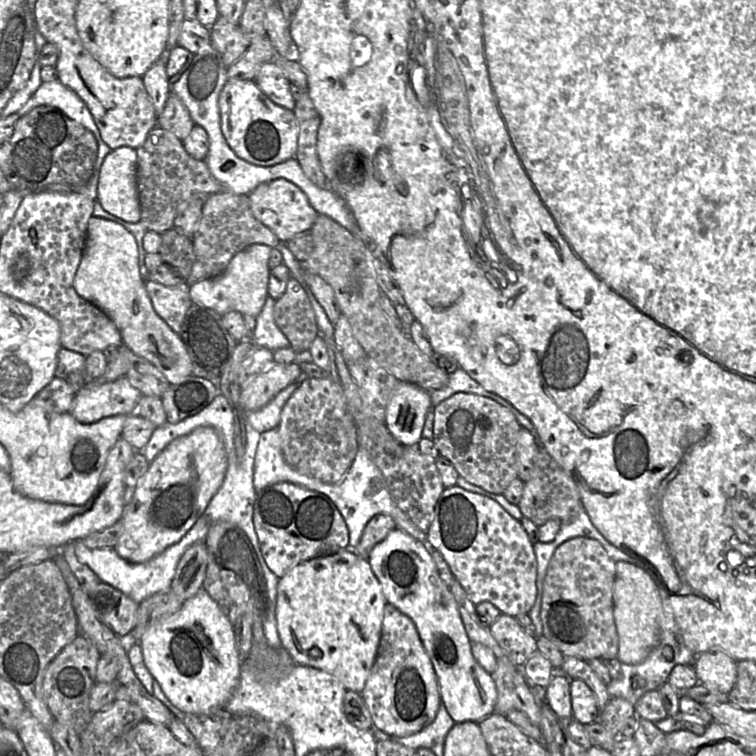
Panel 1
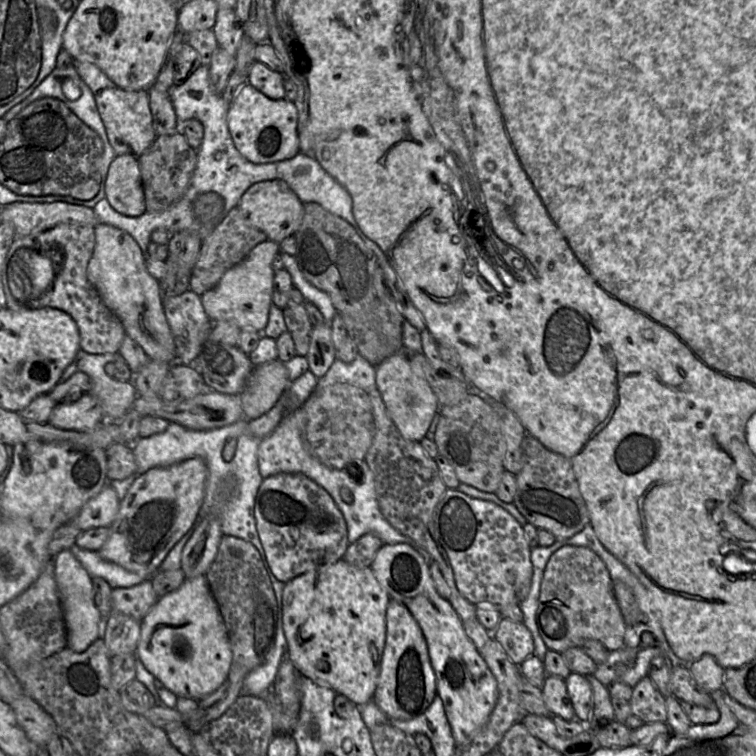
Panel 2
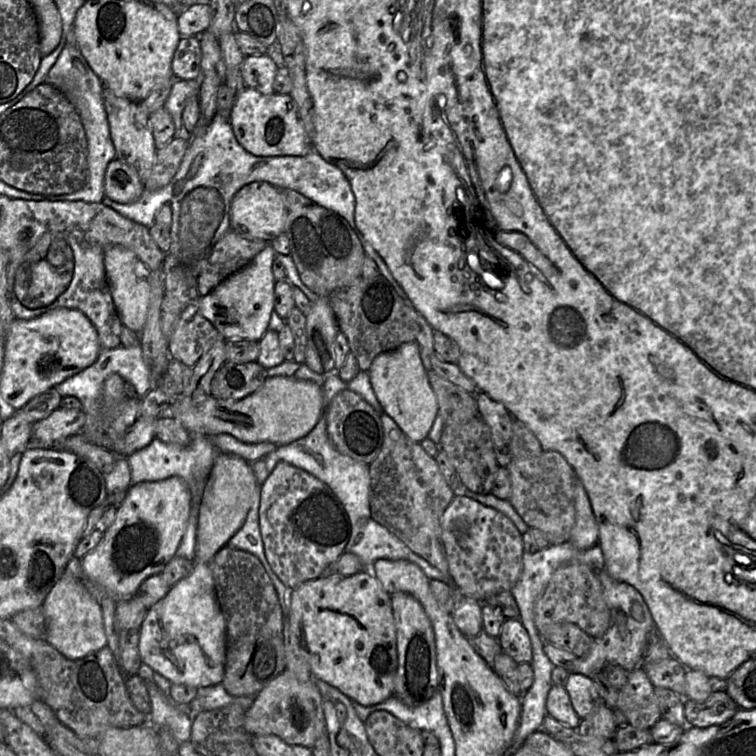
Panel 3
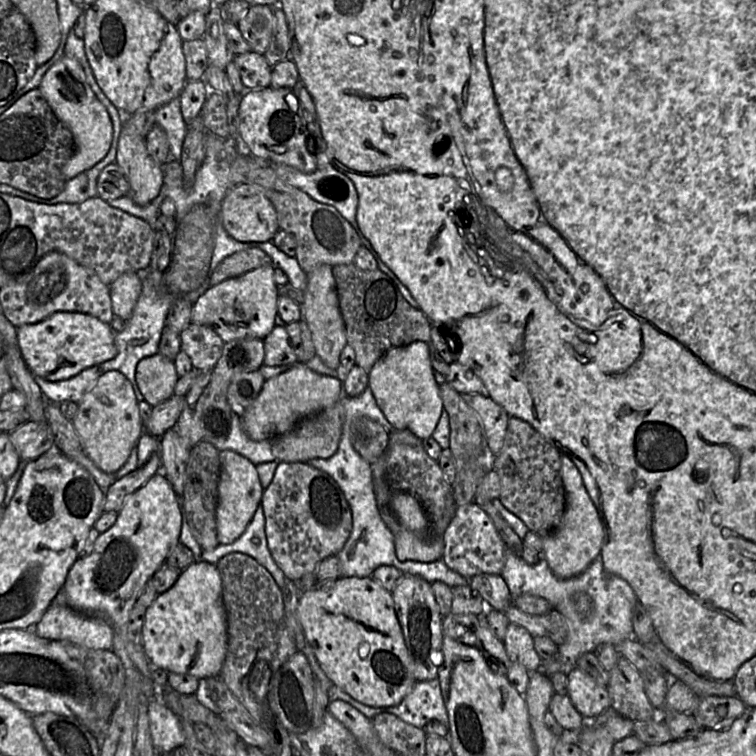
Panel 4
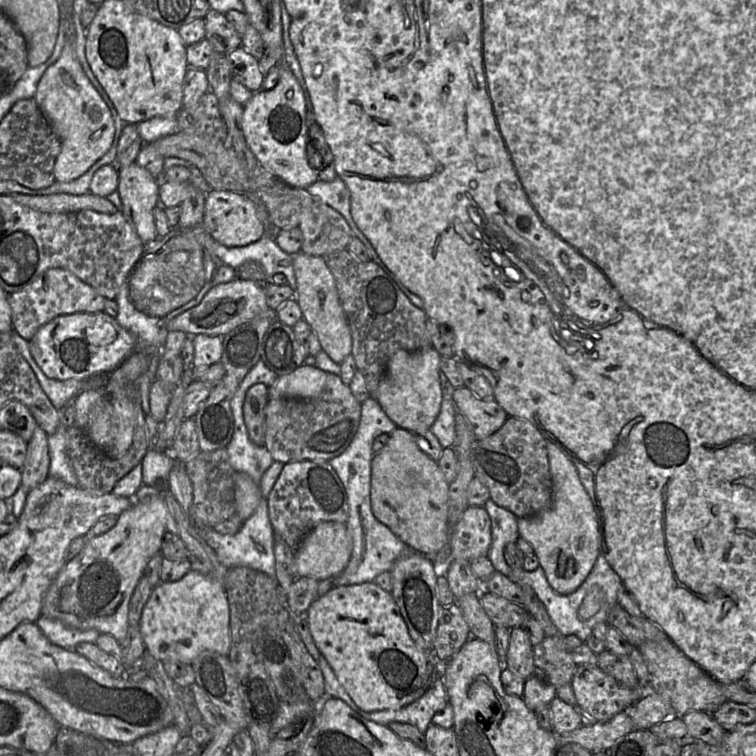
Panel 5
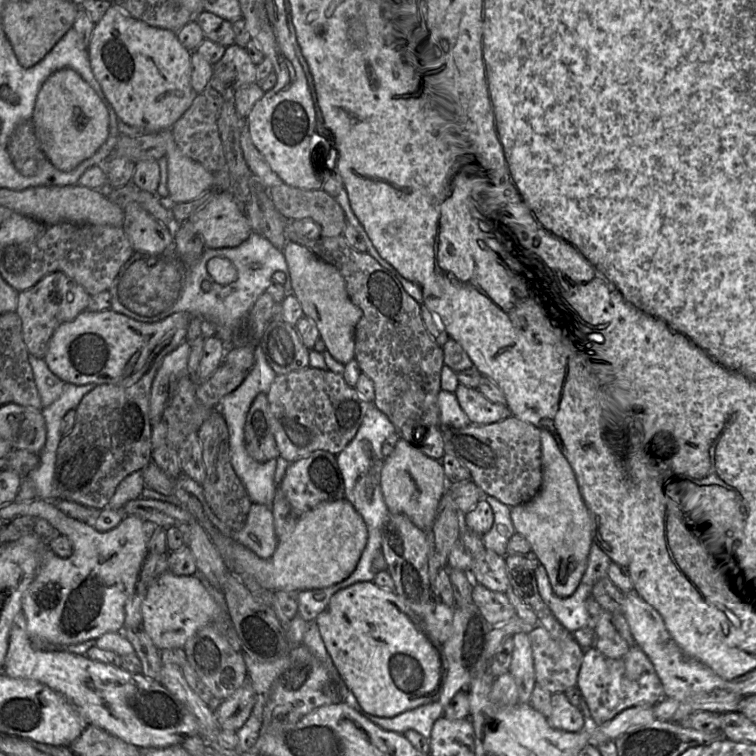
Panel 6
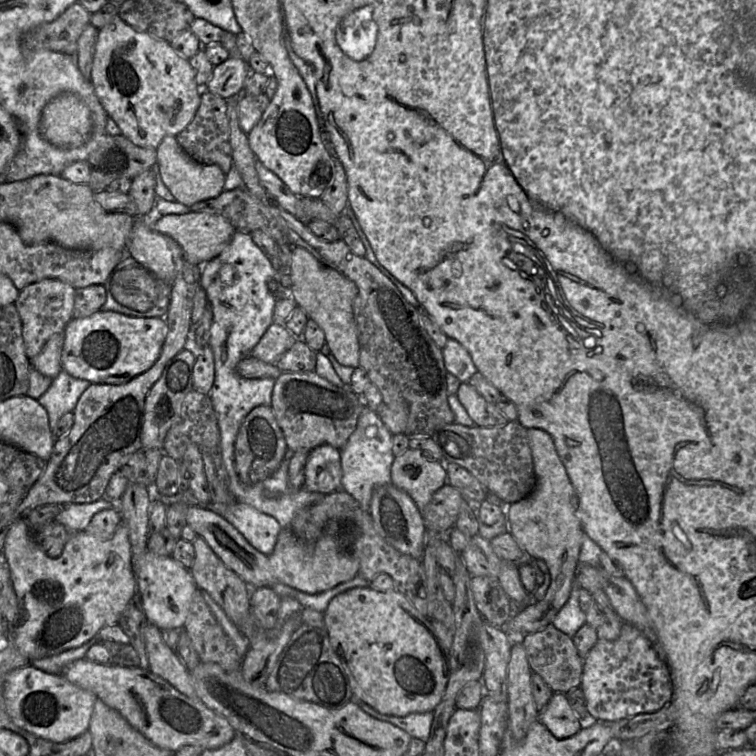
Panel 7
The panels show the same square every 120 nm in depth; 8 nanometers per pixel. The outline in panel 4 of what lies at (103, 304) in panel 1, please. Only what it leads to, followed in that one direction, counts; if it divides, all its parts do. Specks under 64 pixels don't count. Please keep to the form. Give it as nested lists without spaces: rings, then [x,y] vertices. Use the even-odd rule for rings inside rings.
[[[123,273],[110,284],[109,291],[113,314],[125,321],[129,320],[142,291],[140,274]]]

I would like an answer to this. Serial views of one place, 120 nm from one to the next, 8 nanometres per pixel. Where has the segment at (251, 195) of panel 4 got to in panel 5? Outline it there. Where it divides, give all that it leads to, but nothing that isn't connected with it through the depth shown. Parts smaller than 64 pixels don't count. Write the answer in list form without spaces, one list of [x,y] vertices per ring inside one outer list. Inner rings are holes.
[[[210,190],[205,194],[202,225],[215,241],[226,247],[244,247],[268,233],[252,201],[232,191]]]

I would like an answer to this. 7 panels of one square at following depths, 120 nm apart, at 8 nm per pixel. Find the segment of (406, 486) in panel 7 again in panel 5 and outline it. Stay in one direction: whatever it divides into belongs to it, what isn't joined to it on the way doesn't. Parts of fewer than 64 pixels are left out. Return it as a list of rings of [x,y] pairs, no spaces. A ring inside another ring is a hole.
[[[396,428],[371,462],[371,508],[374,516],[403,543],[424,556],[434,556],[450,544],[449,484],[436,461],[419,449],[414,433]]]

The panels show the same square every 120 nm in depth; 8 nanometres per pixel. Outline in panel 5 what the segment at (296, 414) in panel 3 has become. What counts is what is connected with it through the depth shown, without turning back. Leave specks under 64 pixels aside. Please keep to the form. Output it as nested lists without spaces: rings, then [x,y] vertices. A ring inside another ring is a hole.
[[[304,363],[293,372],[278,376],[268,387],[269,400],[283,397],[315,398],[324,390],[328,373]]]

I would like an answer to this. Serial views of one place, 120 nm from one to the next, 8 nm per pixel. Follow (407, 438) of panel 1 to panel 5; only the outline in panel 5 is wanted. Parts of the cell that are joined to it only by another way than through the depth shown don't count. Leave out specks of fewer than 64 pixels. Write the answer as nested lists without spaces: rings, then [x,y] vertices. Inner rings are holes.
[[[433,347],[418,351],[398,350],[389,359],[379,382],[376,400],[398,428],[414,434],[430,430],[440,413],[443,393],[440,384],[441,356]]]

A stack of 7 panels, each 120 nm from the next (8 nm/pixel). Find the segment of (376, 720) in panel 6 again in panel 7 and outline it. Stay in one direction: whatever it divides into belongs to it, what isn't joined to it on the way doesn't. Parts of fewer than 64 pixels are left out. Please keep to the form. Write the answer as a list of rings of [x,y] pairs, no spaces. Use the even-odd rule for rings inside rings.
[[[352,695],[351,701],[356,703],[370,716],[381,721],[389,722],[407,732],[411,737],[418,738],[427,743],[434,719],[433,712],[416,712],[404,717],[390,716],[379,713],[354,695]]]

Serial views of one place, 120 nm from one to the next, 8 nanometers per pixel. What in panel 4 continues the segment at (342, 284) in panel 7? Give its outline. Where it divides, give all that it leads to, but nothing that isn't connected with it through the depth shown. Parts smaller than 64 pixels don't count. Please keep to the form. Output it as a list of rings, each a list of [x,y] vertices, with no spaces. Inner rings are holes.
[[[320,265],[307,273],[307,286],[304,290],[301,314],[311,331],[316,355],[327,367],[336,370],[340,363],[341,352],[347,345],[347,339],[332,266]]]

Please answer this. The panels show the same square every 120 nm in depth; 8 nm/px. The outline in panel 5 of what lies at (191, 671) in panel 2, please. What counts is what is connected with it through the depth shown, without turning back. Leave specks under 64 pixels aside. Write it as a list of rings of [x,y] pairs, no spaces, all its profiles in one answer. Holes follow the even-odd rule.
[[[191,569],[181,579],[154,587],[140,620],[146,653],[166,661],[191,664],[204,651],[228,655],[231,646],[230,610],[219,580]]]

